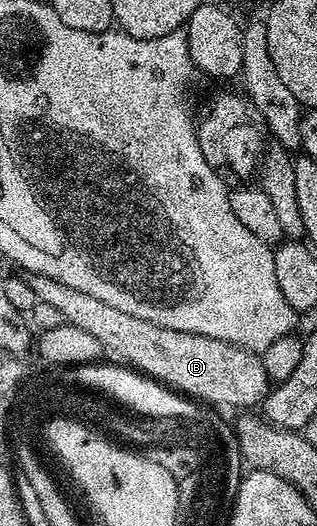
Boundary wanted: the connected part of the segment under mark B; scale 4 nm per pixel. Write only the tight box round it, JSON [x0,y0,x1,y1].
[27,274,271,408]

